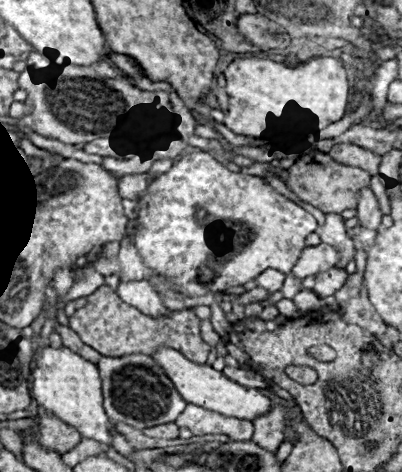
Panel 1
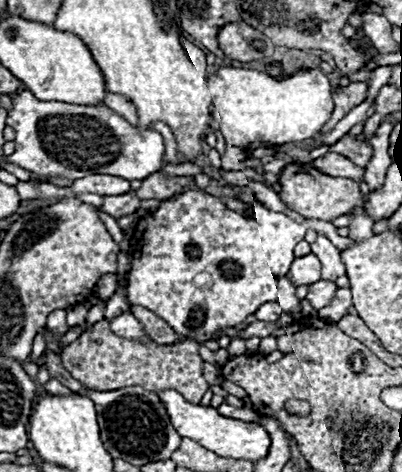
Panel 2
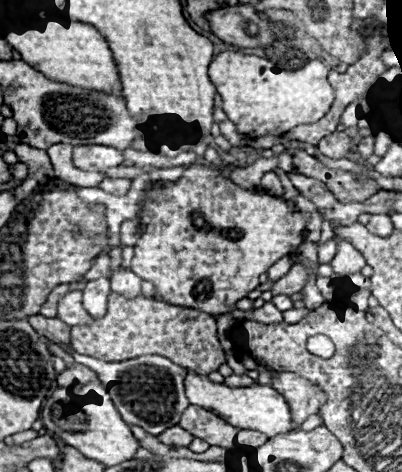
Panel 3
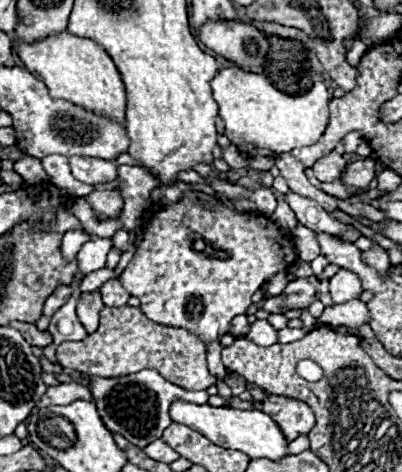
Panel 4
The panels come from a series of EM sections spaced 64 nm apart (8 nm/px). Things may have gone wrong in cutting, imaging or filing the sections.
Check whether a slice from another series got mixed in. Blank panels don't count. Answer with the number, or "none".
none

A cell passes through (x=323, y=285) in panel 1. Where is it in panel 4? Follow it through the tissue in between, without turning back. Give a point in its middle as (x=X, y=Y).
(x=350, y=314)

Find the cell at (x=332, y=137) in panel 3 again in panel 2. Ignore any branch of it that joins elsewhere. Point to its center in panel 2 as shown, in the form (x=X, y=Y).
(x=332, y=164)

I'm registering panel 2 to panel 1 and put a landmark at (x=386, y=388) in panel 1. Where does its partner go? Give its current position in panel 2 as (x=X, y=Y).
(x=375, y=399)

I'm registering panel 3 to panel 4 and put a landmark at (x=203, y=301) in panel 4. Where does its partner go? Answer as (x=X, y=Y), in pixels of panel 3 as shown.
(x=212, y=282)

